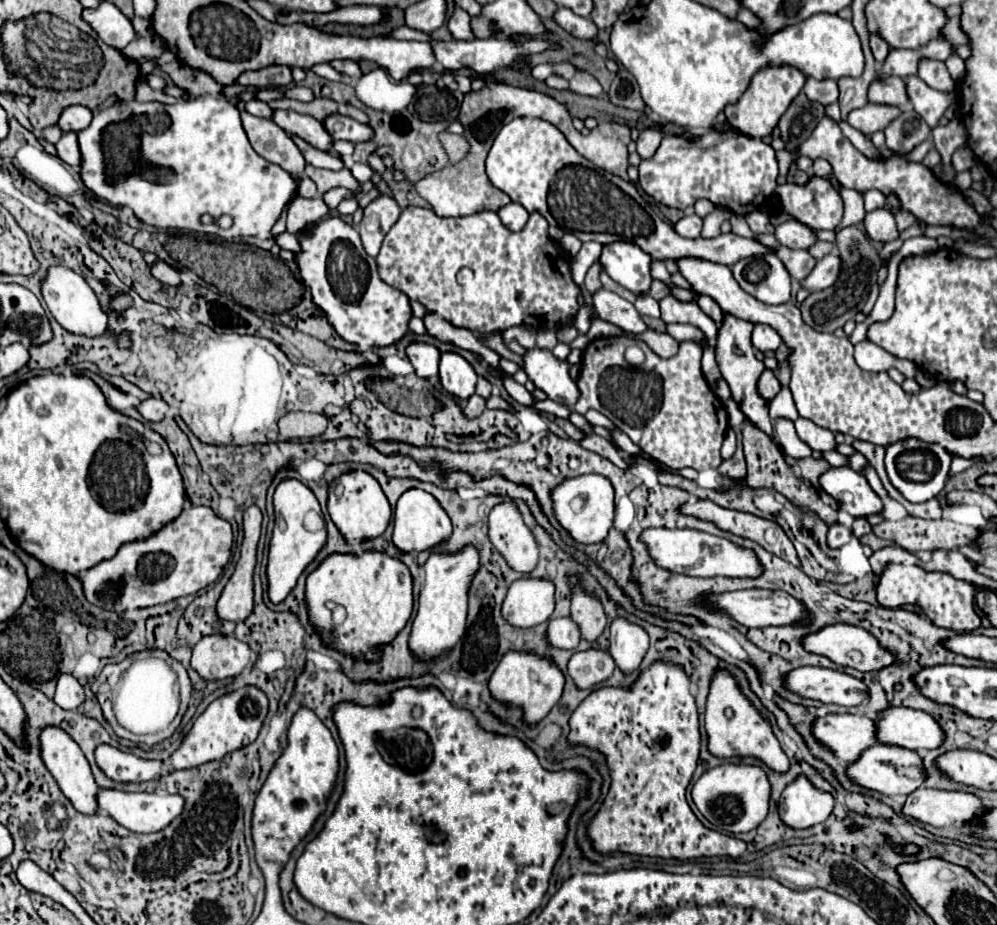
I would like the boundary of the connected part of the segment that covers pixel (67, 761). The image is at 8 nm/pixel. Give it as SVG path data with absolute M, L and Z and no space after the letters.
M47 726L41 732L41 756L45 760L45 766L49 768L49 772L57 780L61 792L73 804L73 808L77 812L81 812L81 814L95 814L99 810L99 804L97 804L99 786L95 784L93 774L91 774L91 768L89 768L89 762L83 756L81 748L75 744L75 740L71 740L71 736L67 736L67 732L63 732L61 728Z

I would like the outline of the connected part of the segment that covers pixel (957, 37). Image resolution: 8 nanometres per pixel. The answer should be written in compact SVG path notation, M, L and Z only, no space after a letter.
M947 6L945 10L945 16L947 16L947 24L939 30L939 34L951 42L951 44L965 44L969 46L969 38L961 32L961 26L959 26L959 14L961 14L961 6Z

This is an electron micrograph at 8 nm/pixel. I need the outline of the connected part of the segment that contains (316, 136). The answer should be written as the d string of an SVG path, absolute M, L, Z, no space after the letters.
M275 110L273 122L277 126L281 126L287 134L299 136L305 142L309 142L311 146L315 146L315 148L319 148L323 152L333 152L331 136L323 128L323 124L319 120L315 120L313 116L305 116L305 114L297 114L297 112L287 112L287 110Z

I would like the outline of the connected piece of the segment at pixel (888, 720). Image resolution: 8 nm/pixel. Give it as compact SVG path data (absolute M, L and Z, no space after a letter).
M885 708L875 718L875 738L881 744L901 746L909 750L931 750L943 742L939 724L921 710Z

